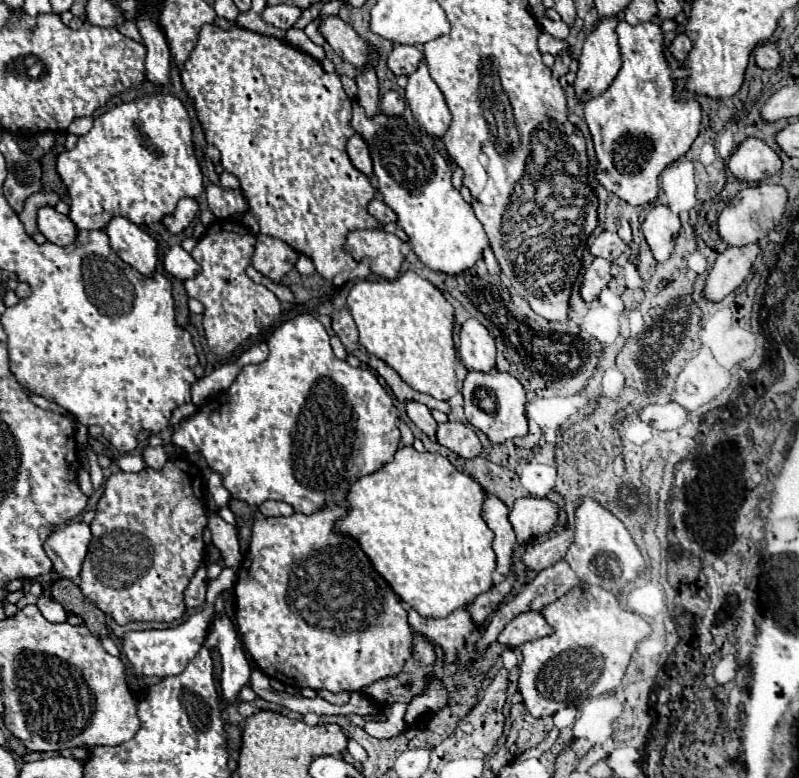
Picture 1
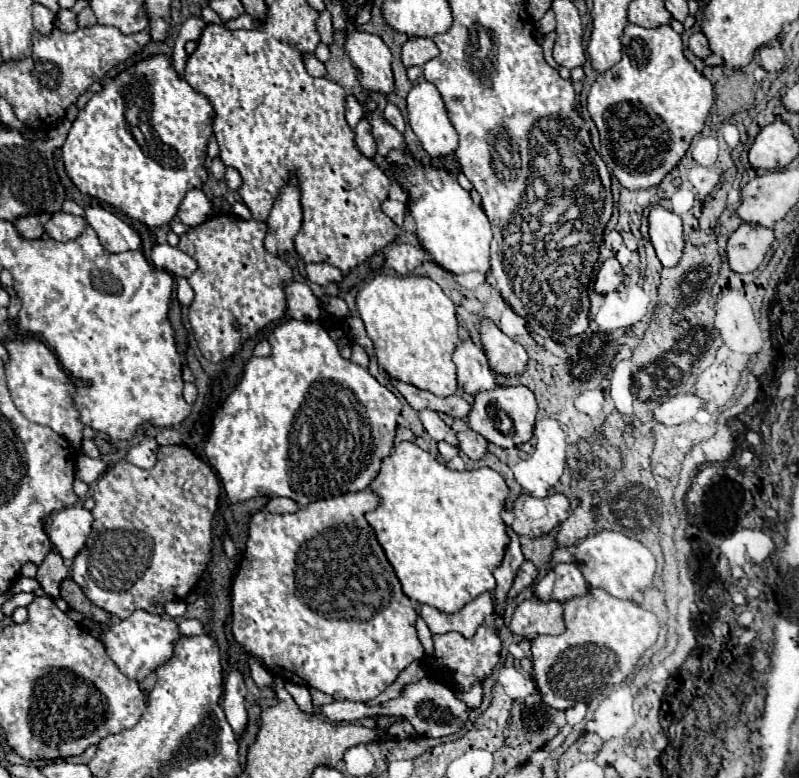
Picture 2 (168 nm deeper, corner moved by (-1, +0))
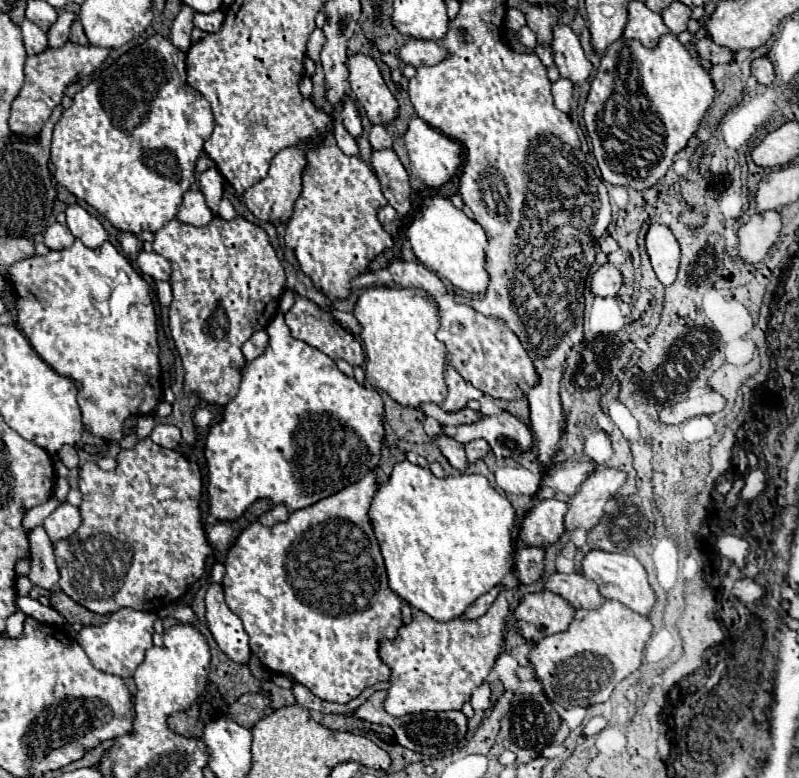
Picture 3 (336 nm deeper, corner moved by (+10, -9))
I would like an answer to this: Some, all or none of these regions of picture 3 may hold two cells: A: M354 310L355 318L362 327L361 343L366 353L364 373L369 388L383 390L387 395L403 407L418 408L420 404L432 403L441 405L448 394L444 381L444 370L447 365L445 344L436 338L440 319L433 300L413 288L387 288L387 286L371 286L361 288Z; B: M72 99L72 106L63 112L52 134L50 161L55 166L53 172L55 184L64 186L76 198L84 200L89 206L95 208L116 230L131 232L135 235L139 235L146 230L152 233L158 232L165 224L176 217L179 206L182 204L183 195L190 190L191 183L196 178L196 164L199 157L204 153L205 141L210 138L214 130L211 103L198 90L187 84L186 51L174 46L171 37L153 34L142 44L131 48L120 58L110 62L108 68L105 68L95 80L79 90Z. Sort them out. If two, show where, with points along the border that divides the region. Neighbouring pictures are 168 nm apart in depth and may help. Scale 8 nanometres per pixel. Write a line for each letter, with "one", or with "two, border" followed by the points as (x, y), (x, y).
A: one
B: one

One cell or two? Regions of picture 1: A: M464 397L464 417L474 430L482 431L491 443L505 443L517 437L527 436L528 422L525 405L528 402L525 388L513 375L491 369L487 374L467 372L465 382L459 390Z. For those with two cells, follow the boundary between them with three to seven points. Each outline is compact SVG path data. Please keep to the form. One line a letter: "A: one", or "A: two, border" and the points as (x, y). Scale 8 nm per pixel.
A: one

